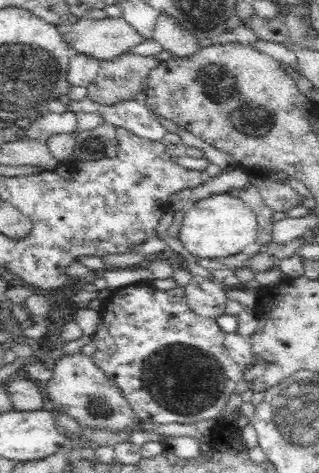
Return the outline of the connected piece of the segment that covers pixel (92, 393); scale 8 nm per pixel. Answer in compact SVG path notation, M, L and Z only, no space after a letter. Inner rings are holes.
M76 353L63 356L56 361L51 381L43 384L48 407L55 413L68 414L76 418L79 426L85 428L109 428L110 430L124 430L134 425L135 414L130 409L124 395L106 379L106 375L89 356Z

